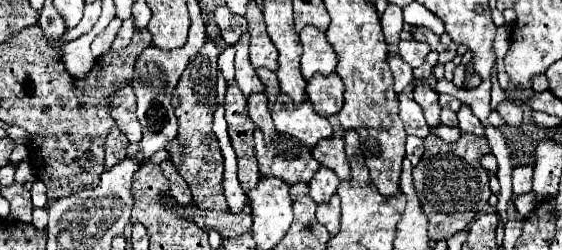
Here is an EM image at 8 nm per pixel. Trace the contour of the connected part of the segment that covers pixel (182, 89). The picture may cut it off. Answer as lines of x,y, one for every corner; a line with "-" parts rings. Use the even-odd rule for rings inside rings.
206,41
200,53
196,53
190,59
186,71
182,73
172,93
172,107
178,117
178,135
176,141
168,143
166,151
170,153
168,159
174,163
176,171
188,183
194,197
192,203
198,209
228,211
222,187
224,159
218,139
212,131
212,117
216,111
216,75
218,75
218,47
212,41

